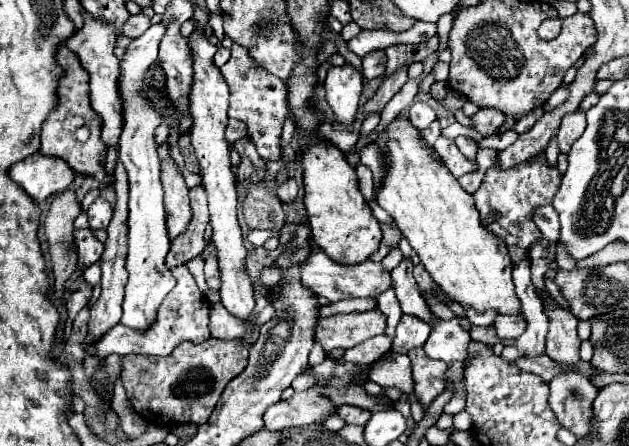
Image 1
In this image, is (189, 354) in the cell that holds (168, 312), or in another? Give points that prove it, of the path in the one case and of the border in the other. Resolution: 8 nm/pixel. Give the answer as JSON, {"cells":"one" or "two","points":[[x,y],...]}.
{"cells":"two","points":[[121,357],[128,354],[167,356],[182,342],[191,342],[198,345],[203,344],[211,337]]}

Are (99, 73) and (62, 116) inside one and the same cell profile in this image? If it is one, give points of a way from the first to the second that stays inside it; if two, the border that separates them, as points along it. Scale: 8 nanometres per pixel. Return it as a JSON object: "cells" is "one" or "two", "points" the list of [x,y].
{"cells":"two","points":[[65,44],[78,55],[82,68],[85,68],[89,74],[90,102],[92,108],[102,117],[101,137],[102,142],[107,147]]}

